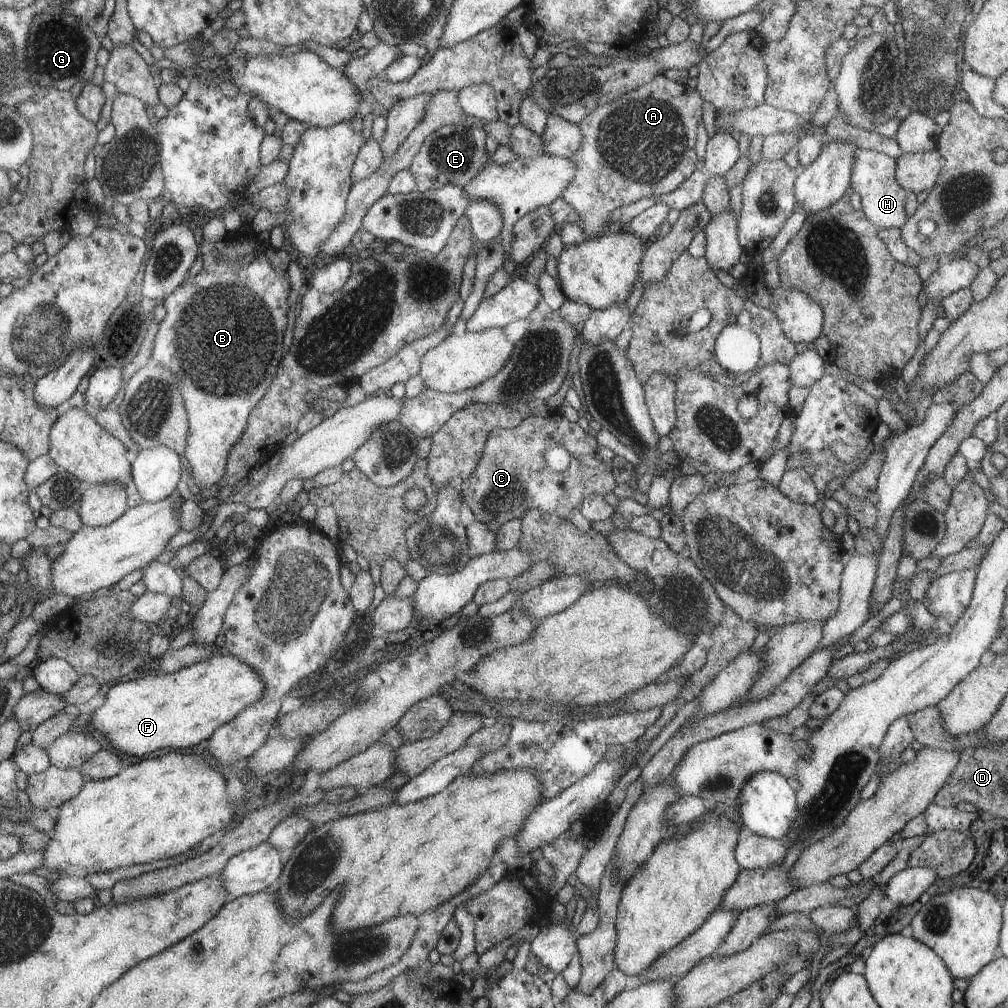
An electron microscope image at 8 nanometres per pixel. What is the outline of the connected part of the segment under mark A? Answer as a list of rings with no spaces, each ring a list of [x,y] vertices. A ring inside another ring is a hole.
[[[658,75],[619,99],[597,106],[580,122],[583,134],[581,147],[570,158],[576,163],[577,173],[561,197],[581,216],[580,226],[588,232],[589,238],[600,236],[603,228],[611,224],[606,219],[614,209],[652,195],[670,194],[697,170],[694,144],[698,124],[702,120],[702,99],[696,89],[686,88],[685,84]]]

